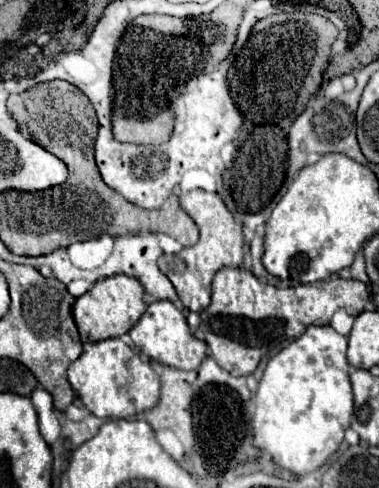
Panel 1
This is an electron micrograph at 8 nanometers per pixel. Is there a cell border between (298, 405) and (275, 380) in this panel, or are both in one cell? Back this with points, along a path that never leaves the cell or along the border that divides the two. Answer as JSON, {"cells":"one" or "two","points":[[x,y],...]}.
{"cells":"one","points":[[288,392]]}

